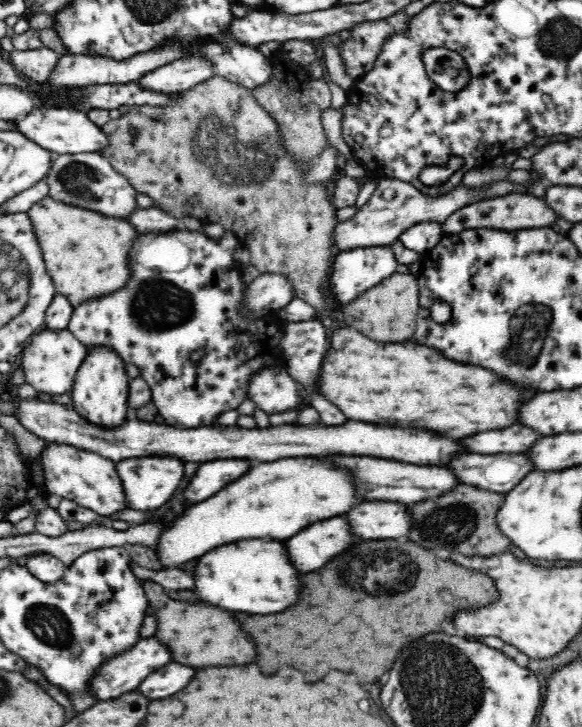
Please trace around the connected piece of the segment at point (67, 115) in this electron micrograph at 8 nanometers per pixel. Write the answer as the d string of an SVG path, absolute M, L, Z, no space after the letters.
M40 108L30 112L28 116L16 120L19 131L36 144L59 155L79 155L88 152L100 153L106 146L110 146L110 137L94 124L87 115L66 108Z

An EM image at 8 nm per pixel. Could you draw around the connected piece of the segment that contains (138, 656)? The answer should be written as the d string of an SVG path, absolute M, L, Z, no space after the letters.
M156 636L142 637L138 644L130 648L128 652L122 652L120 656L114 656L112 660L108 660L104 667L96 672L97 676L88 683L90 683L90 687L92 687L98 700L113 699L138 689L139 684L151 676L152 672L164 668L166 664L170 664L172 661L172 651L164 641Z

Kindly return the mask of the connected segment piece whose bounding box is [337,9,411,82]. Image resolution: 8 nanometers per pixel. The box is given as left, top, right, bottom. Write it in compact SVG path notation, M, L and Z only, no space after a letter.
M406 9L392 16L376 20L365 20L347 28L348 38L337 46L340 60L346 74L354 81L360 80L374 68L382 54L384 42L390 36L406 34L410 28L411 16Z

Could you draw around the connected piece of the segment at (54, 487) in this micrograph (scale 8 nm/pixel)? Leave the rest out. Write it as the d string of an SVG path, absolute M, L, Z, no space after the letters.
M50 443L41 453L45 472L45 482L50 494L57 494L57 496L64 499L73 500L80 506L89 508L92 512L100 515L102 518L111 519L115 514L120 514L124 510L128 510L128 500L126 500L126 489L122 488L122 480L116 471L116 462L100 456L95 452L74 448L67 444Z

